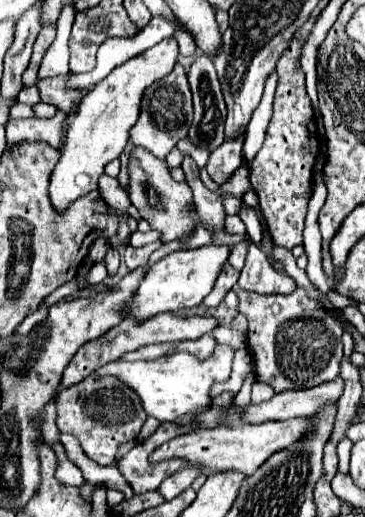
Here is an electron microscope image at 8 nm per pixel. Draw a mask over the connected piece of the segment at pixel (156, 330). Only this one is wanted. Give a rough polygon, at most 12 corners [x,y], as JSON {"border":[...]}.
{"border":[[161,313],[121,321],[85,343],[65,367],[63,387],[123,353],[163,341],[199,339],[215,317]]}

